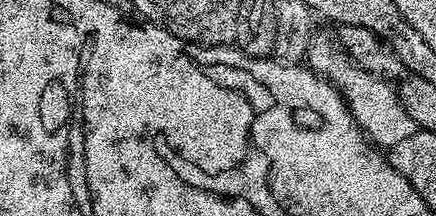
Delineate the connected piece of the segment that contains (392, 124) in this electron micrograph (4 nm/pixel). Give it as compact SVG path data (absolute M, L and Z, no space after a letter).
M314 42L311 47L312 59L314 63L312 66L320 69L335 90L343 96L345 104L349 106L349 112L355 117L355 121L370 143L378 148L388 149L399 145L399 141L411 137L411 133L419 130L415 121L407 117L407 109L403 109L398 88L390 80L367 73L367 69L355 65L344 53L338 51L337 55L336 49L329 43Z

